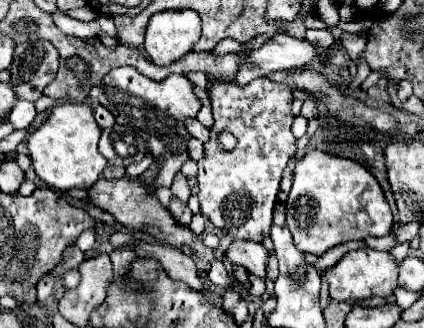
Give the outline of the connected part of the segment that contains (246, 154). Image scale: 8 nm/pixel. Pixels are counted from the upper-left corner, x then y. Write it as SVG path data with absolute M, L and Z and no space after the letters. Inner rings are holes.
M208 79L206 91L210 89L210 103L214 125L210 127L210 139L204 143L204 159L198 161L198 199L200 199L200 213L206 215L216 227L222 227L226 235L232 239L252 239L262 241L272 225L272 209L276 203L276 195L280 189L280 177L286 169L288 161L296 157L296 137L292 135L290 127L294 121L292 115L292 101L294 89L288 83L276 83L270 79L256 79L246 87L240 87L234 81L218 81ZM230 131L238 139L238 147L230 153L218 149L218 133Z

